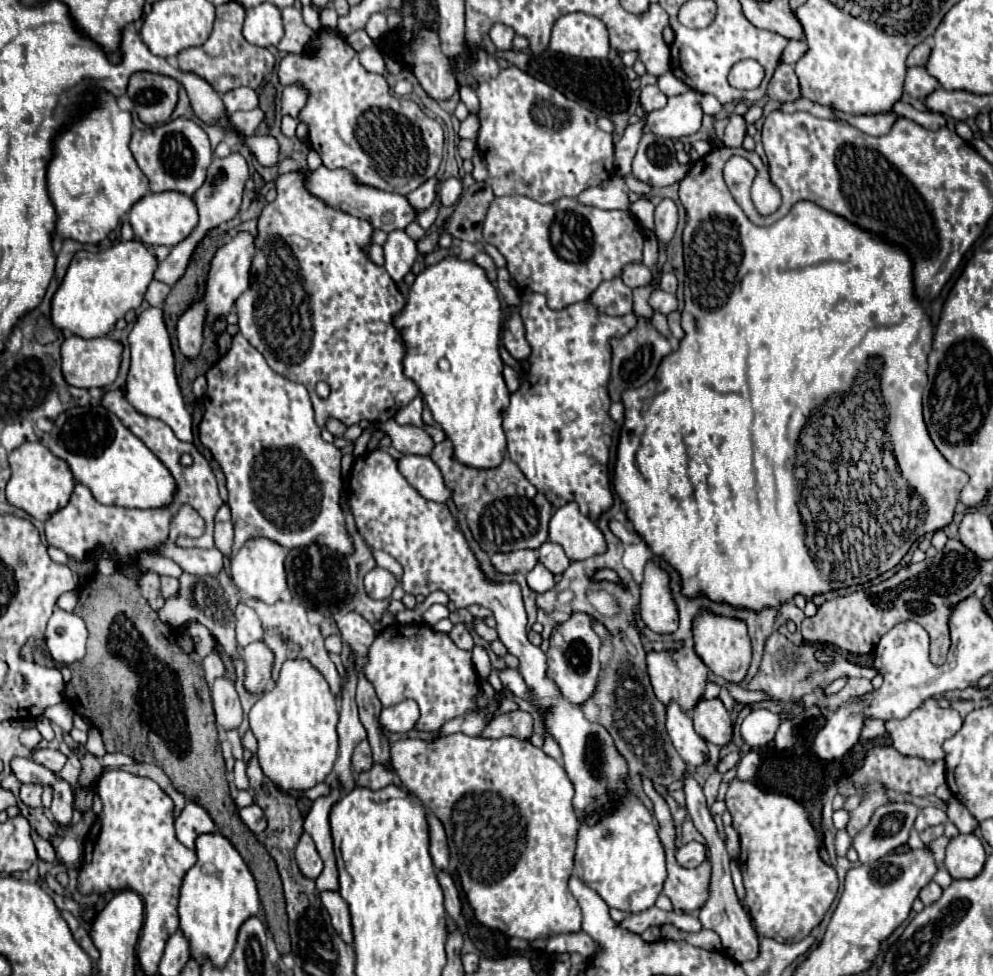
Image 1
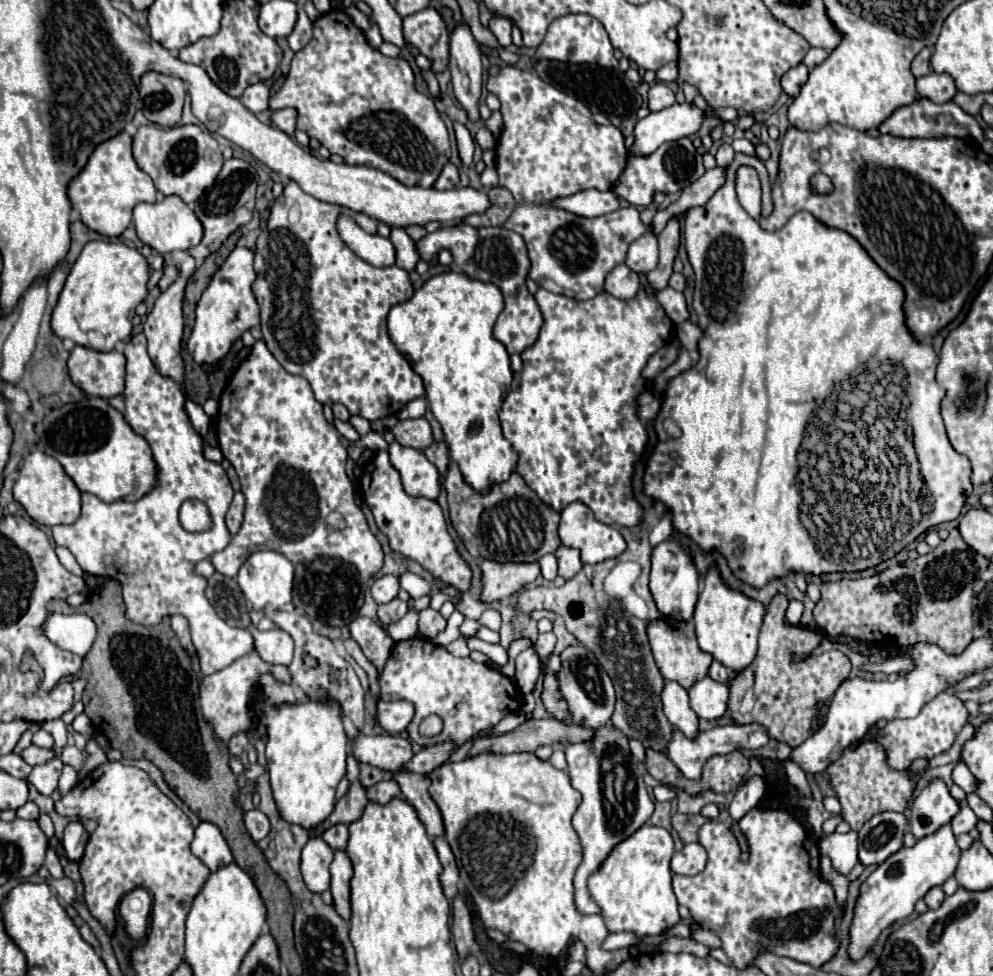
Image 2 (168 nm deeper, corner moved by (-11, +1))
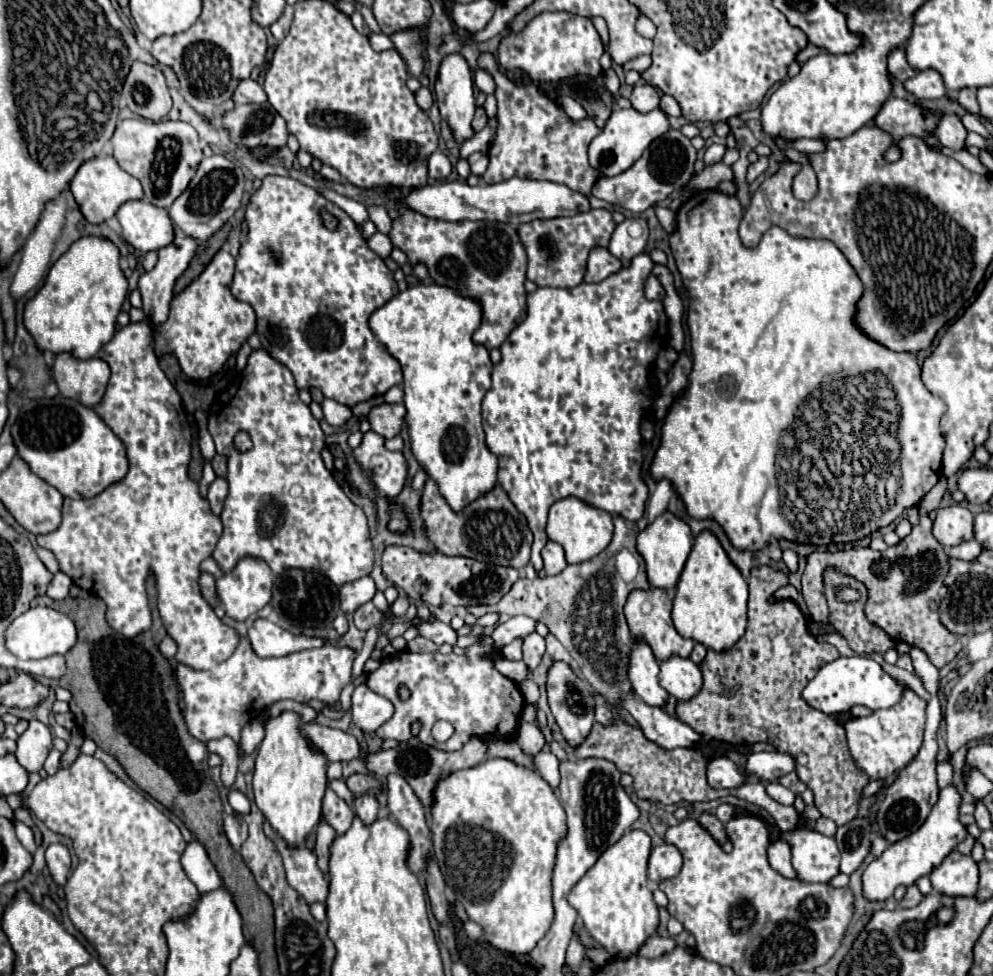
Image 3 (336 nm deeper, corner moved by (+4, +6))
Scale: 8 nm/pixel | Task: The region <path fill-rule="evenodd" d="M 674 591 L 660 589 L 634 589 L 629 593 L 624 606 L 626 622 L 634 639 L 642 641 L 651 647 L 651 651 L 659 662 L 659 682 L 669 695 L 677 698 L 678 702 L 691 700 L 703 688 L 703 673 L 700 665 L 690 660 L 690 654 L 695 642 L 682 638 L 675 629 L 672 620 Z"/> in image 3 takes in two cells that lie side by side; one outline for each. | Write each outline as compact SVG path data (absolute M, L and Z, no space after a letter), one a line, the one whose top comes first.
M634 589L629 593L624 606L626 622L634 639L642 641L651 647L651 651L658 662L665 662L669 658L679 656L680 658L690 658L691 651L695 647L695 642L688 638L682 638L675 629L672 620L674 591L660 589Z
M675 656L659 662L659 682L669 695L677 698L678 702L691 700L703 688L703 673L700 665L690 658Z

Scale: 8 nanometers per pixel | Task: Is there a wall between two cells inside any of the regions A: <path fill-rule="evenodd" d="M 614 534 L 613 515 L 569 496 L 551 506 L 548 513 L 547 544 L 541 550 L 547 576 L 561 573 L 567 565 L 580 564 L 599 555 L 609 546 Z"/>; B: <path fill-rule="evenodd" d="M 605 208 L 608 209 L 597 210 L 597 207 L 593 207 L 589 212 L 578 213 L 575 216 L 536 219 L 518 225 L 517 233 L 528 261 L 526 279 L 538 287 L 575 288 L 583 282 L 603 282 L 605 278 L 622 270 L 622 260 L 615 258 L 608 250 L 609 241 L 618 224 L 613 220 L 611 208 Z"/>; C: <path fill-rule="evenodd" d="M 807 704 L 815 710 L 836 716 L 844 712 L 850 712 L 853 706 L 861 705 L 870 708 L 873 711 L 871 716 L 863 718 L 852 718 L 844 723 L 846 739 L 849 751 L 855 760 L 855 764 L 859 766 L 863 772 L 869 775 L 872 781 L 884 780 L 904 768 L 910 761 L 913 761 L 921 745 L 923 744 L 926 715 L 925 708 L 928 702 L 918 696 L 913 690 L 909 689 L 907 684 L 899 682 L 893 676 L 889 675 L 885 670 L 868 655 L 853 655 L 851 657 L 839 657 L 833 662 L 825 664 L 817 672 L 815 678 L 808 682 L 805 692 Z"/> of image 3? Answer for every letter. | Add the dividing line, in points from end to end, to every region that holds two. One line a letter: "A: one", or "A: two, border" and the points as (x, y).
A: two, border (548, 541), (556, 541), (563, 548), (565, 561), (568, 564)
B: two, border (607, 247), (597, 246), (588, 254), (583, 276), (584, 281)
C: two, border (908, 688), (895, 705), (873, 711)

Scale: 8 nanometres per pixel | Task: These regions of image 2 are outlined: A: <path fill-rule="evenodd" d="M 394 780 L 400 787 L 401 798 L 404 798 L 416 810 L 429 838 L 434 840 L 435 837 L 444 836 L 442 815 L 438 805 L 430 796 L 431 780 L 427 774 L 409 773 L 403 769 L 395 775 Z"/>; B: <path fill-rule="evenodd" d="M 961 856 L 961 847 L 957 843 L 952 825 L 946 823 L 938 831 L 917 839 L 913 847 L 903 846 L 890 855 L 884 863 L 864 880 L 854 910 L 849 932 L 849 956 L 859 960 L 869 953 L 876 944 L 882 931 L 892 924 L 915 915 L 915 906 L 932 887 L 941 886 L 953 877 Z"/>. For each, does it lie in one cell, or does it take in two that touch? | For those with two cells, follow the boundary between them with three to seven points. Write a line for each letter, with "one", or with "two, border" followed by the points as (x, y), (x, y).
A: one
B: one

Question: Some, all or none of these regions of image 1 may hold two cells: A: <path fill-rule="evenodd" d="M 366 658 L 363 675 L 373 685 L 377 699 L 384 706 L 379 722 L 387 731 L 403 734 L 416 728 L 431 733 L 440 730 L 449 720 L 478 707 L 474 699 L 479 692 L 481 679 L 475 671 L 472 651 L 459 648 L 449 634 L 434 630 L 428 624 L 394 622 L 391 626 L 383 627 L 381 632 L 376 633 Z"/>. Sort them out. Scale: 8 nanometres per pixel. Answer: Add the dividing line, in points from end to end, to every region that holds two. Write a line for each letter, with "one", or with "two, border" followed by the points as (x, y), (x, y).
A: two, border (384, 707), (398, 703), (402, 699), (411, 698), (417, 704), (419, 711), (416, 727)

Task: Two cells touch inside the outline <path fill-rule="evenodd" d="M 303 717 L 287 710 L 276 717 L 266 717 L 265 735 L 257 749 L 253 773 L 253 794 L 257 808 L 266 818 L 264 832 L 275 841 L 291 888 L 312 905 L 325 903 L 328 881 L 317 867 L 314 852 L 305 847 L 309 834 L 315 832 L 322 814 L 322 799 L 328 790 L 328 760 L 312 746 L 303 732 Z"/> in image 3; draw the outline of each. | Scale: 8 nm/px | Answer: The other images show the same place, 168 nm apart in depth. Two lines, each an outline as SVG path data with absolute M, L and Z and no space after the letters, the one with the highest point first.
M287 710L276 717L266 717L265 735L257 749L253 773L253 794L273 833L289 846L301 846L315 832L322 814L322 799L328 790L328 760L312 746L303 732L303 717Z
M267 821L264 822L264 832L275 841L286 872L286 879L291 888L305 897L312 905L315 902L325 903L329 893L328 881L317 867L317 857L305 845L291 847L283 839L276 836Z

